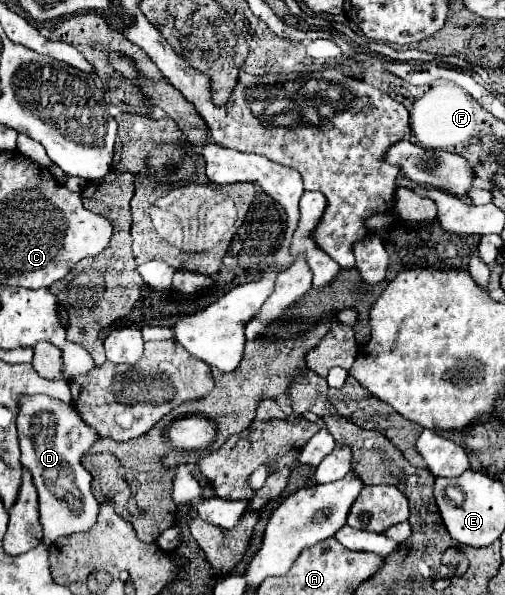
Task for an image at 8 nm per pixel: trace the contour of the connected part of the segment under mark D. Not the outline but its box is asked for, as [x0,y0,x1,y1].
[17,395,99,545]

